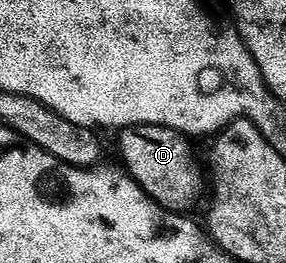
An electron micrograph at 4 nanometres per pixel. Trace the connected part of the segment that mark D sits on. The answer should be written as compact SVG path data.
M140 124L123 126L117 131L121 165L156 200L163 210L190 212L198 202L198 158L190 147L191 139L167 126Z

